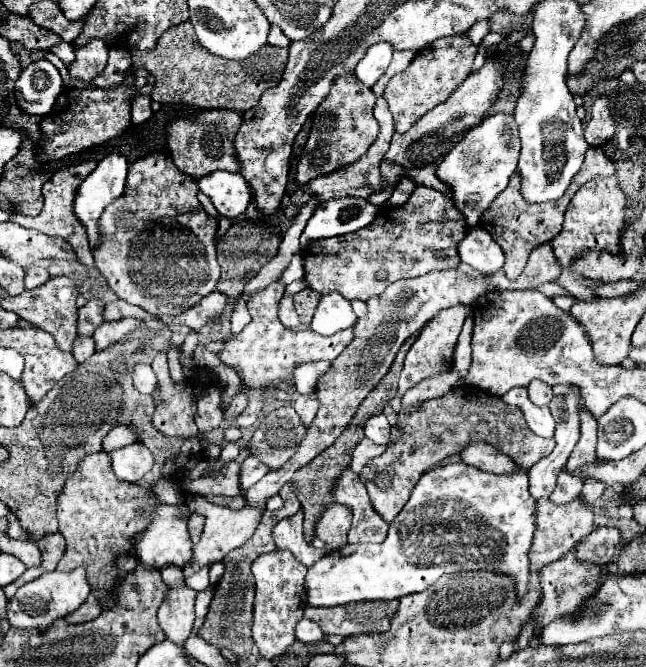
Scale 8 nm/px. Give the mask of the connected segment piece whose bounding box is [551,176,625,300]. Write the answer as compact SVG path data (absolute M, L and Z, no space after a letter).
M597 178L587 182L571 200L567 206L563 230L551 240L551 246L555 250L555 256L563 268L561 276L557 282L577 300L591 300L593 298L593 288L599 286L601 282L595 280L585 280L579 278L571 272L571 262L581 254L583 250L607 250L611 254L619 254L619 234L625 224L625 194L621 192L617 178Z

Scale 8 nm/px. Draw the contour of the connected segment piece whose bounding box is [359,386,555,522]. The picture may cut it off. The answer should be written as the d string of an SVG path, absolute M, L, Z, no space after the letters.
M457 386L441 398L427 400L419 406L403 406L399 412L399 422L401 440L389 444L387 450L363 466L359 474L369 492L371 506L381 514L381 518L385 518L385 522L391 522L401 512L421 474L437 466L437 462L445 460L447 456L457 454L467 442L485 440L503 450L503 454L525 470L555 448L551 438L541 438L529 430L519 408L507 406L497 396L477 390L475 386Z

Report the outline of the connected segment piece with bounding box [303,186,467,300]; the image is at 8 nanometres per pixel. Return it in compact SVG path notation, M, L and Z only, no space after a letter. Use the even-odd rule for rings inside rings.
M417 186L405 206L395 210L397 222L373 224L363 230L365 242L343 244L343 236L315 242L305 254L305 282L321 294L337 290L347 300L369 300L381 294L387 284L403 278L421 276L423 270L449 270L459 266L457 244L467 232L463 214L449 202L449 198L433 188ZM385 270L387 278L377 280L377 272Z

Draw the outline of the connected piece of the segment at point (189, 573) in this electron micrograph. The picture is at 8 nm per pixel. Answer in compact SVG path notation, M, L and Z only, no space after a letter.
M187 496L187 504L189 504L189 508L193 512L203 514L207 518L203 534L201 534L201 540L193 546L193 560L187 566L183 566L183 580L185 580L185 584L199 592L199 590L205 590L211 584L209 582L209 568L211 568L211 564L221 562L231 550L235 550L243 542L247 542L253 536L259 520L261 520L261 514L255 508L229 510L229 508L223 508L223 506L215 506L211 502L207 502L203 496Z

